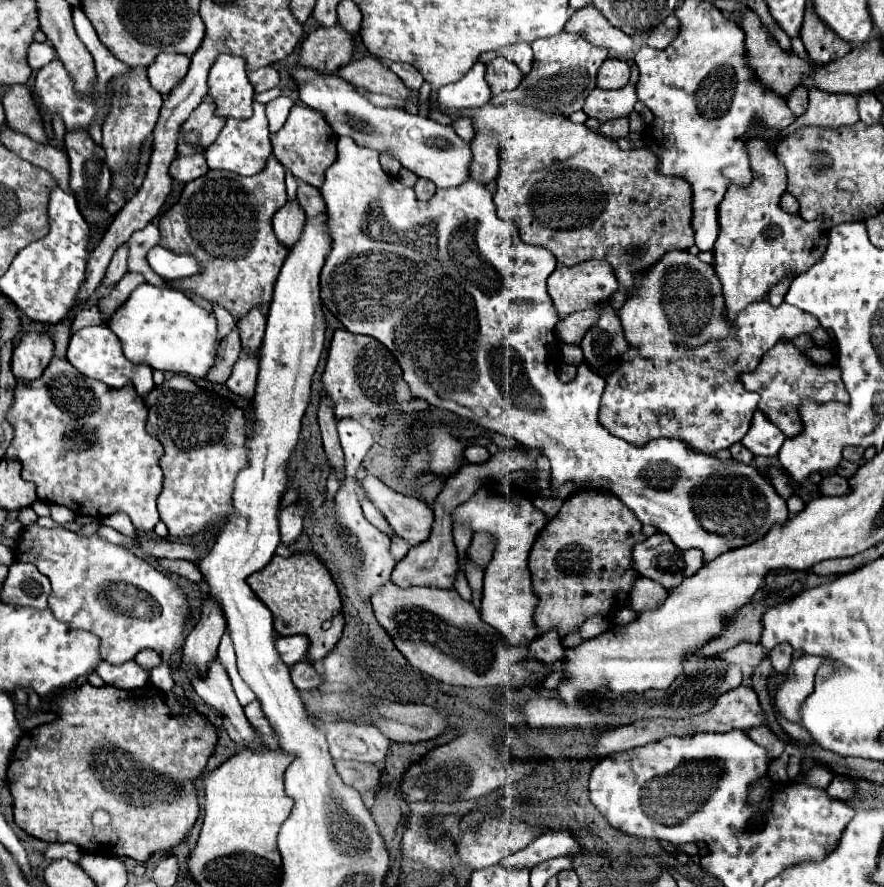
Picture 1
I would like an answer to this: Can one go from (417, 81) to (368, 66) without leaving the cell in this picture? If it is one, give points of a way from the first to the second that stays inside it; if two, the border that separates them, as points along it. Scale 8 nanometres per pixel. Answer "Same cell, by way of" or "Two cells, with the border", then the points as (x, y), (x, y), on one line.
Two cells, with the border (387, 63), (387, 65), (403, 80), (405, 87), (407, 87), (407, 89), (409, 89), (409, 91), (412, 92), (413, 95)

